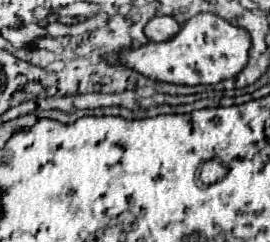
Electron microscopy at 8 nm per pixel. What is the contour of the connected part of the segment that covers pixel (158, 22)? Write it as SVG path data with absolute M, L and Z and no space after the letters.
M156 16L146 24L144 32L152 42L166 42L180 32L180 24L172 16Z

